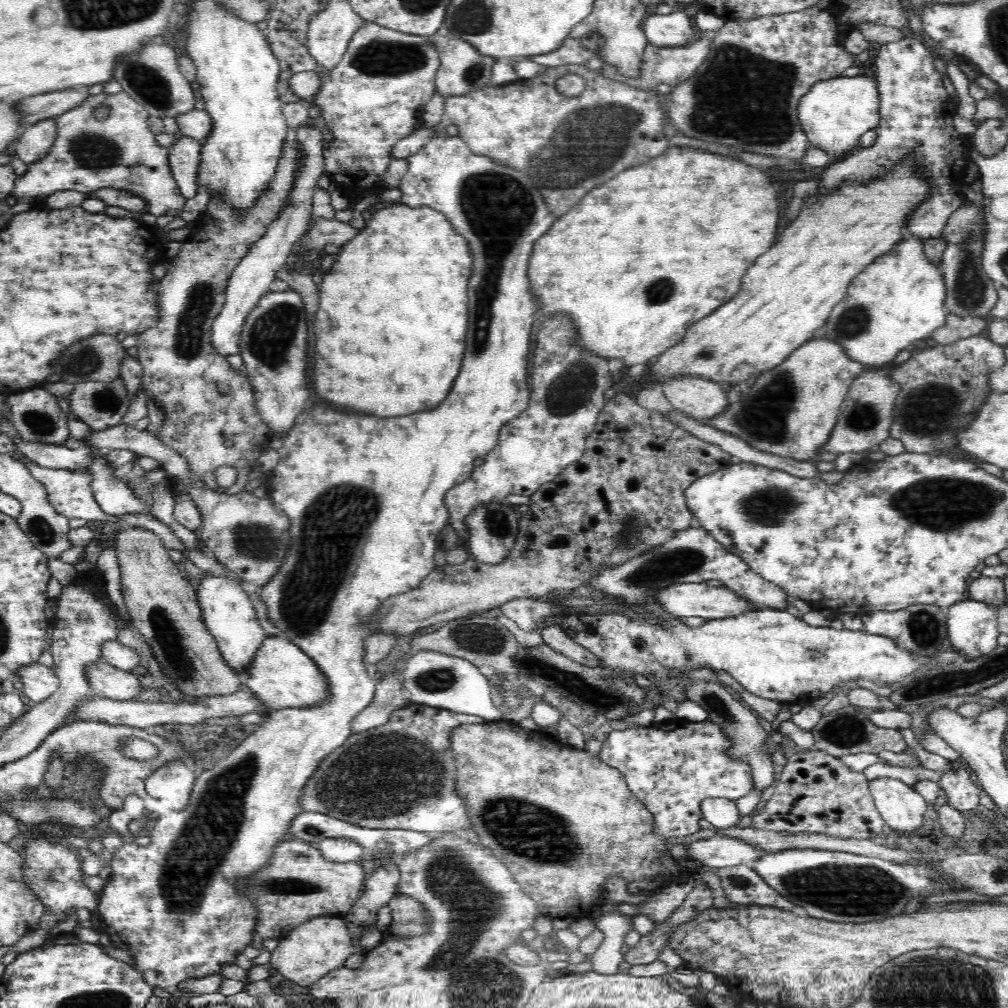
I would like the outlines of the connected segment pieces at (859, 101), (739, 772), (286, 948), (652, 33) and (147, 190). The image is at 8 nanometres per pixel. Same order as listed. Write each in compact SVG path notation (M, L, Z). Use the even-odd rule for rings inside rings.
M863 75L836 77L818 81L800 99L797 115L799 124L804 126L804 134L810 146L817 146L828 152L832 158L840 158L859 145L860 136L868 130L876 129L880 122L880 93L876 80Z
M675 717L662 725L614 730L602 743L597 756L624 775L634 796L654 815L654 830L666 839L700 830L698 821L703 816L699 806L707 798L735 801L753 790L750 767L727 757L725 752L733 742L709 720L692 722Z
M320 915L294 928L286 939L279 942L269 962L253 965L246 978L250 982L267 979L269 969L274 967L286 981L309 987L329 972L344 967L344 961L355 952L358 952L358 944L350 938L343 915Z
M680 10L670 14L651 11L643 22L643 31L650 44L658 47L688 46L694 36L692 17Z
M121 91L117 94L105 92L88 95L74 108L59 114L56 117L58 132L54 144L44 158L27 165L28 170L18 175L14 190L10 193L11 199L34 198L40 194L52 194L56 190L78 190L78 192L90 192L90 190L115 189L122 190L144 198L147 212L156 217L167 214L179 216L186 198L182 196L169 165L169 149L158 145L155 134L148 126L149 112L138 104L129 94ZM98 105L110 107L110 114L106 118L98 120L93 117L93 110Z

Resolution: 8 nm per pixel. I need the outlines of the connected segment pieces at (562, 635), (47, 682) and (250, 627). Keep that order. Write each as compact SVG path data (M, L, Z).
M550 626L550 628L540 629L544 642L552 647L554 651L566 655L567 658L578 662L586 667L600 666L596 656L577 642L574 642L562 629L558 626Z
M39 663L18 668L16 673L21 675L23 691L32 702L40 703L48 700L60 686L54 669Z
M228 571L228 577L206 574L197 590L197 600L202 611L203 622L215 638L220 654L238 676L244 680L246 667L254 660L254 655L267 637L266 631L256 617L252 600L240 583L240 578Z

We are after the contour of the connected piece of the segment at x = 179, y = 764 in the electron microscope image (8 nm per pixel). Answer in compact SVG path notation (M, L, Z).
M172 760L146 778L144 792L162 800L172 810L184 810L188 806L197 776L195 769L186 762Z

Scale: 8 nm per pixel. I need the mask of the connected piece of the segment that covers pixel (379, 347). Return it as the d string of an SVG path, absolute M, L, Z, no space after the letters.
M395 203L389 208L383 208L372 214L370 220L365 223L364 230L358 231L335 256L334 268L324 273L323 281L317 286L320 298L318 308L318 320L314 322L314 334L316 334L316 354L314 354L314 388L316 392L330 400L332 404L346 406L354 412L364 412L380 418L404 416L412 412L434 410L438 404L442 404L450 394L450 388L460 372L464 348L466 348L466 326L468 326L468 280L472 274L472 254L466 246L466 240L462 240L460 234L456 234L454 228L450 228L450 222L446 215L436 212L428 206L422 208L410 208L404 203Z

